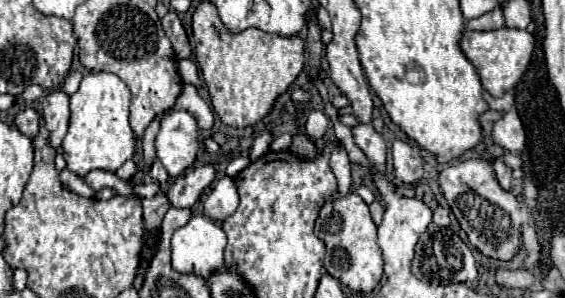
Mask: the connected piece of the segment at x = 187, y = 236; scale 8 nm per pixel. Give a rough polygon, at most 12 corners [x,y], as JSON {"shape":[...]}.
{"shape":[[203,216],[171,236],[173,266],[209,278],[225,266],[221,224]]}

